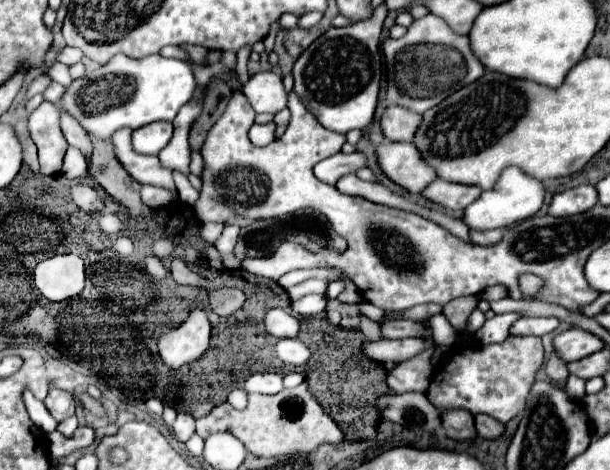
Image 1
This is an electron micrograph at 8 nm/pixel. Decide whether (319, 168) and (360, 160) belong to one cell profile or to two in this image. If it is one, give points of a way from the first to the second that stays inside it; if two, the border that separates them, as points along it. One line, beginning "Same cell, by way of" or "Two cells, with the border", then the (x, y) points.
Same cell, by way of (334, 162)

